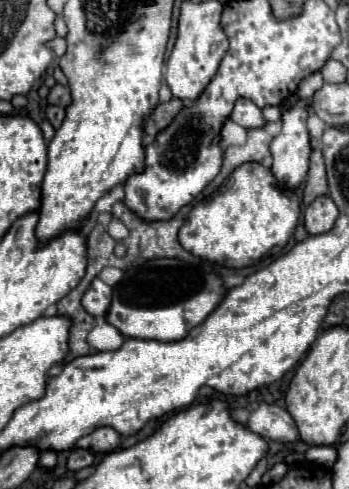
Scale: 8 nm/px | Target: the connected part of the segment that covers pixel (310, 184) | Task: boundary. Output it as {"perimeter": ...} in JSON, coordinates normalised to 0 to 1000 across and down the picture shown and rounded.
{"perimeter":[[[891,286],[897,299],[897,315],[891,315],[891,335],[885,335],[885,360],[880,360],[880,376],[865,395],[865,421],[880,423],[903,405],[914,401],[937,401],[937,360],[931,360],[931,335],[926,335],[926,319],[908,307],[908,290]]]}

